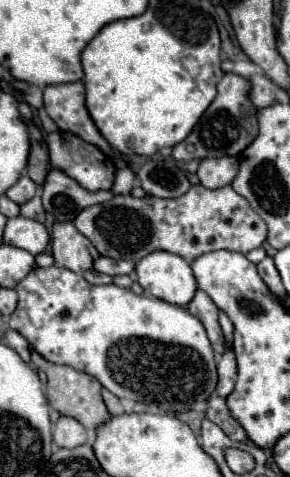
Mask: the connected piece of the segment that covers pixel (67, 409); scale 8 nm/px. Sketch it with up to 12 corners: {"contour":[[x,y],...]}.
{"contour":[[32,351],[46,373],[46,397],[94,431],[110,419],[102,385]]}

